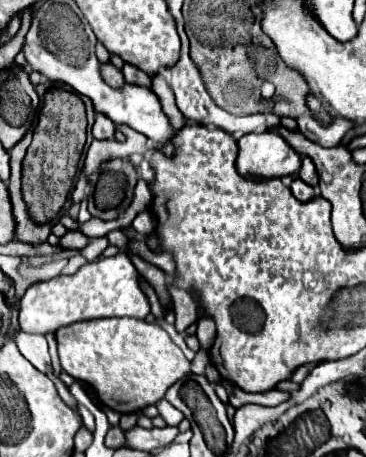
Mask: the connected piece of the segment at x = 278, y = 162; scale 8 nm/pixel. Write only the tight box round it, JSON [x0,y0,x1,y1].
[238,131,300,177]

